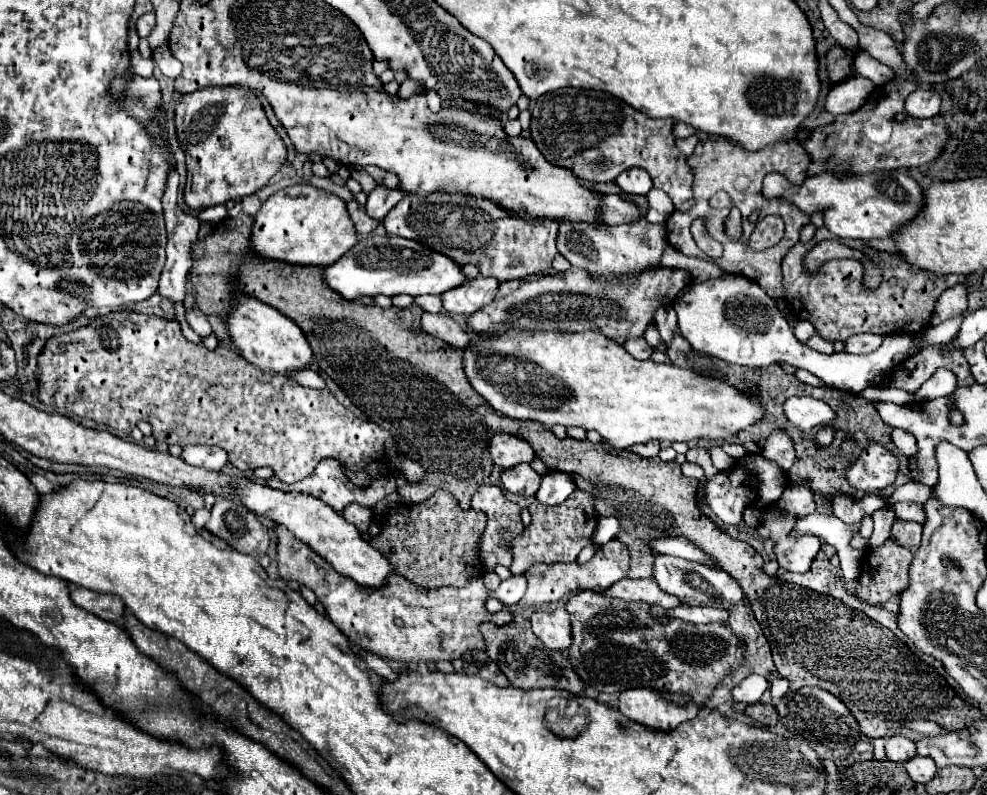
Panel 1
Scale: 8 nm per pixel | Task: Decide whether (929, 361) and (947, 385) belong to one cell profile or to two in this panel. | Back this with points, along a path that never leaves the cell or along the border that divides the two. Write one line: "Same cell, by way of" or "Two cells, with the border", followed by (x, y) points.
Two cells, with the border (915, 394), (939, 368), (953, 371), (956, 374), (959, 386)

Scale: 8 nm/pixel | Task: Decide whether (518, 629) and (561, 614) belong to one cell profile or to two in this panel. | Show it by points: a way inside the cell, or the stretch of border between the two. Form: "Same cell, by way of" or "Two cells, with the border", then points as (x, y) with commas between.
Two cells, with the border (529, 619), (531, 630), (534, 632), (534, 635), (538, 636), (544, 647), (566, 653)

